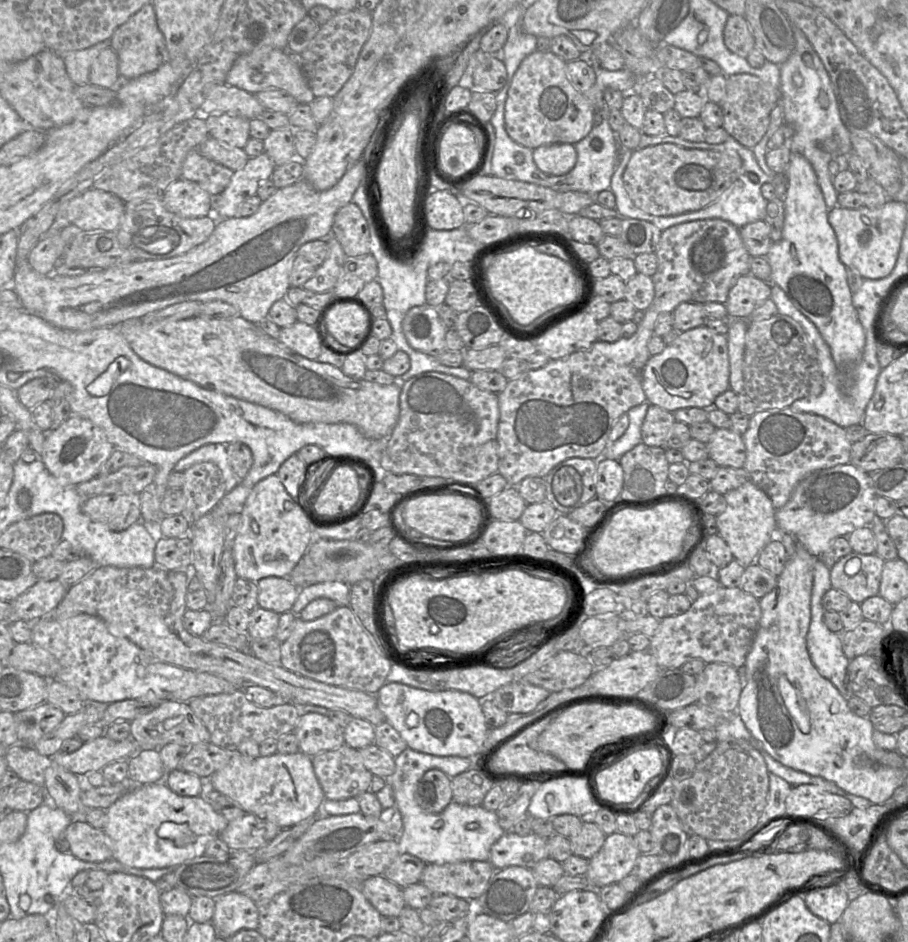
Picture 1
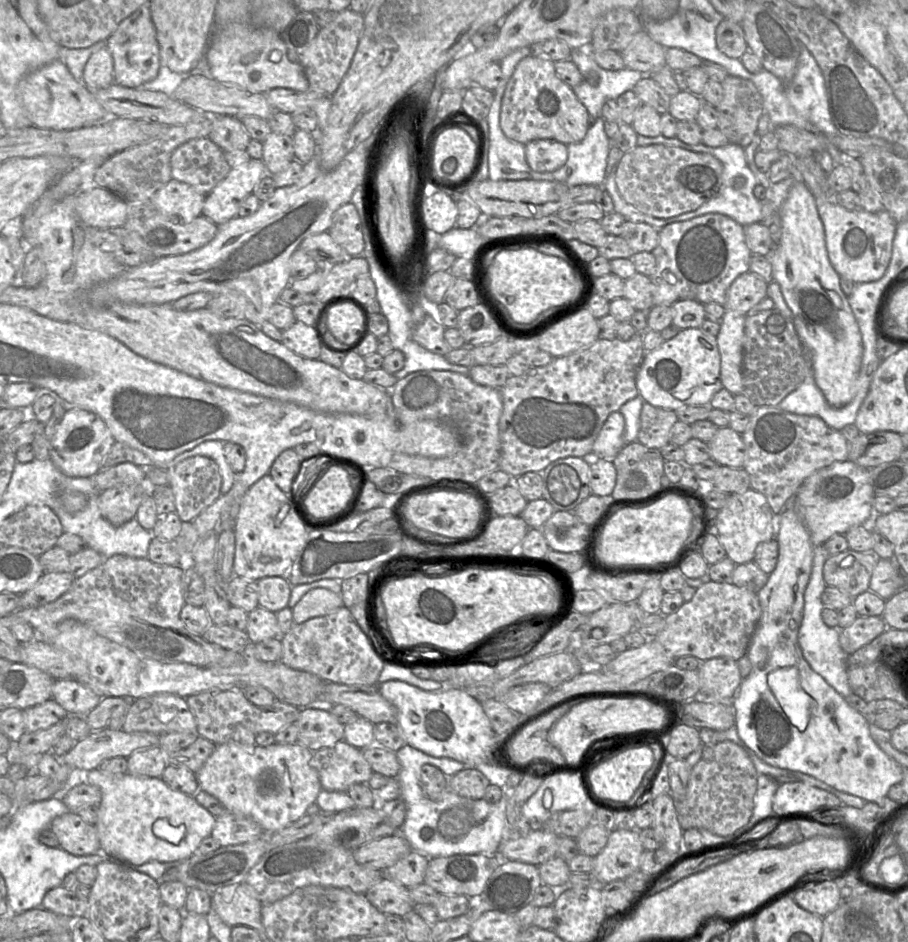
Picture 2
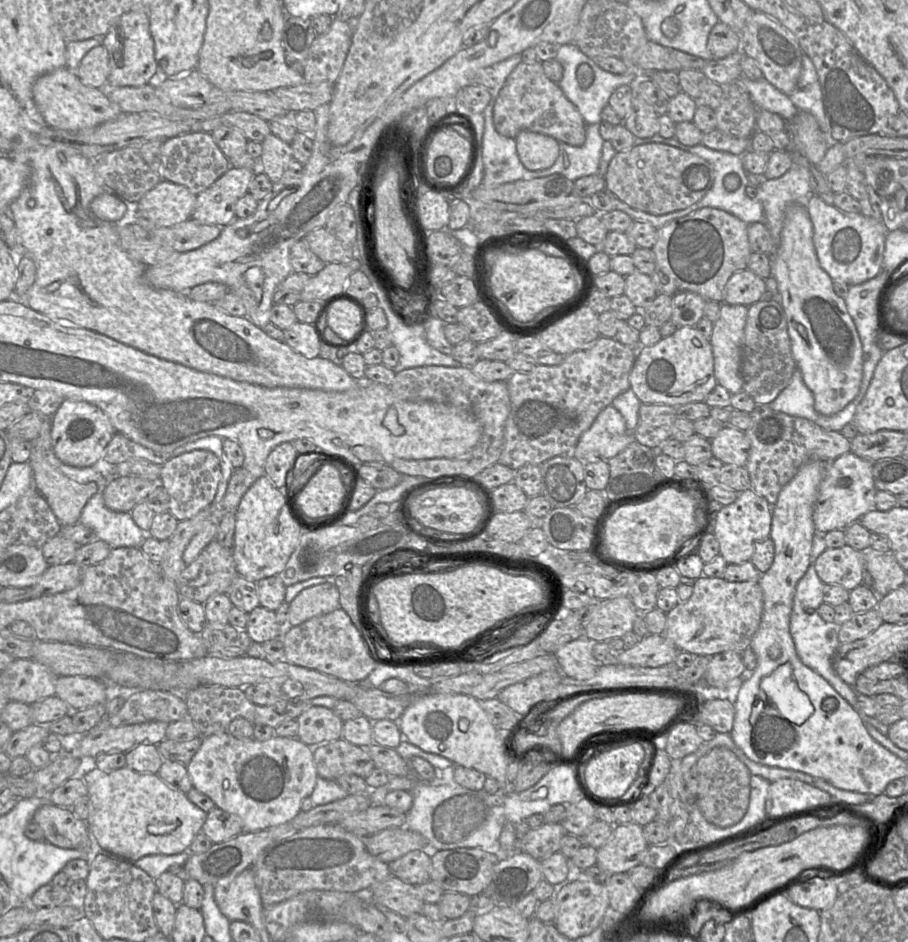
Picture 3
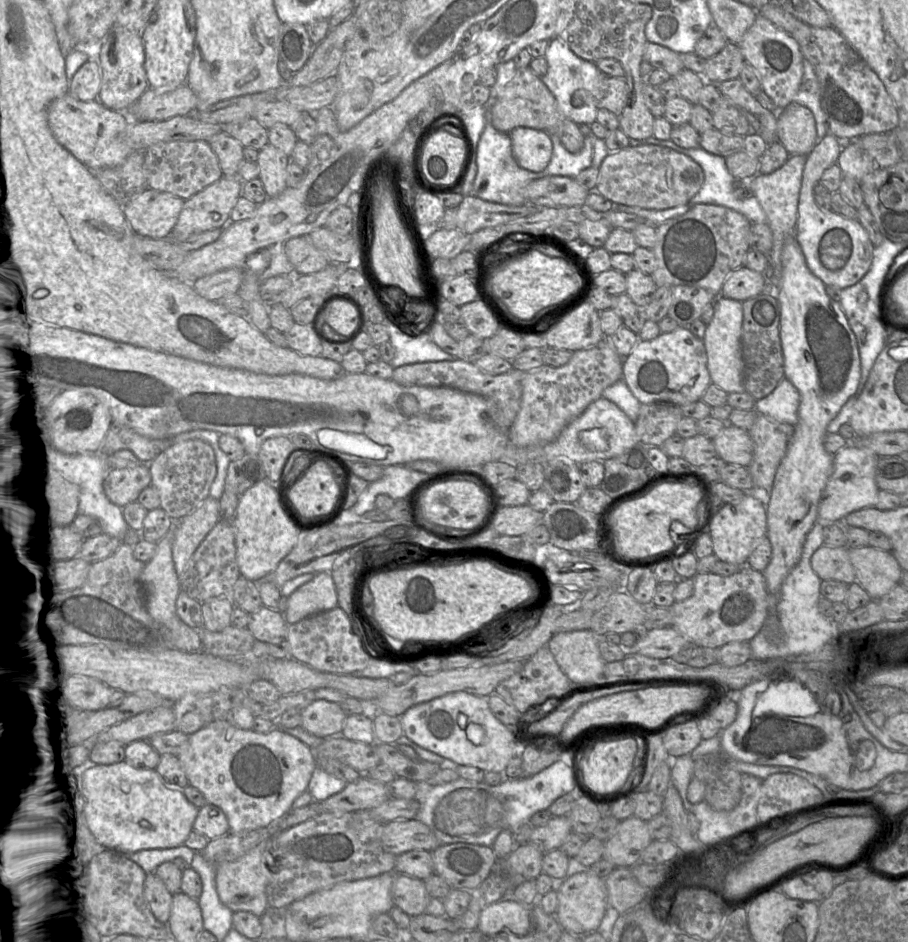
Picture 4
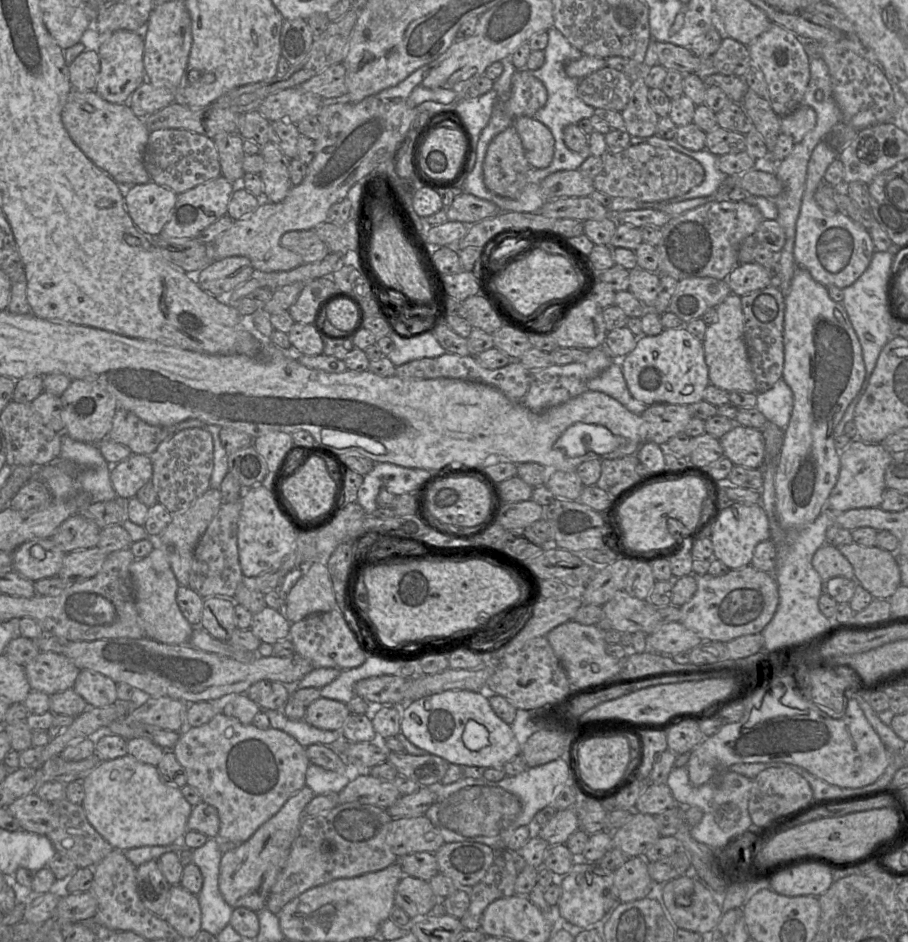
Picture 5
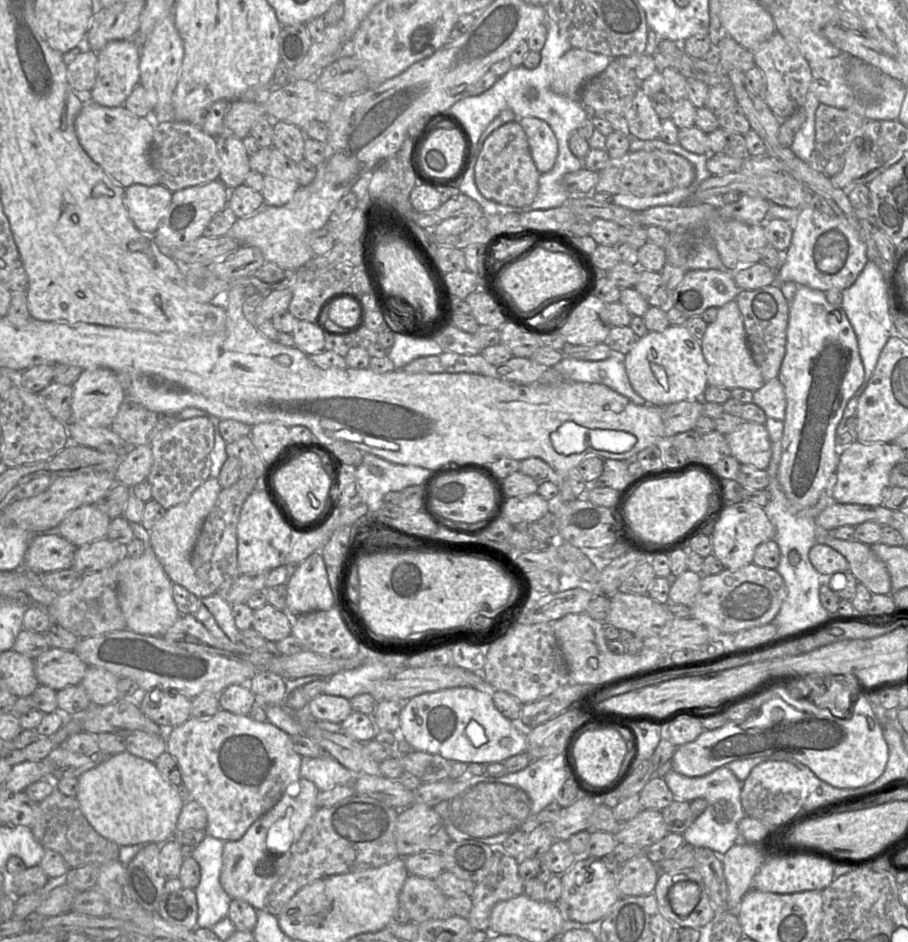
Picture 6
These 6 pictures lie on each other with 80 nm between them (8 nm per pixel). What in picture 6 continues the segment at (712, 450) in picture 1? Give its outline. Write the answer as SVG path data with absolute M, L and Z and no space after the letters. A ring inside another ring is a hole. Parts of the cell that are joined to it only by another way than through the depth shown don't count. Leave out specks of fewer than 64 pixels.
M742 421L726 440L731 449L731 456L740 464L749 465L759 470L766 470L772 456L770 435L765 424Z

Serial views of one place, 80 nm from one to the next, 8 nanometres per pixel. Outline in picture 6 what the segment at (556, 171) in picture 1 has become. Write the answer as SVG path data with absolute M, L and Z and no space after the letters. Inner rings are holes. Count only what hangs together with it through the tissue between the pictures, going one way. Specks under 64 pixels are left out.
M524 117L517 118L522 126L527 141L531 157L540 174L549 172L558 155L558 144L554 132L550 126L538 118Z

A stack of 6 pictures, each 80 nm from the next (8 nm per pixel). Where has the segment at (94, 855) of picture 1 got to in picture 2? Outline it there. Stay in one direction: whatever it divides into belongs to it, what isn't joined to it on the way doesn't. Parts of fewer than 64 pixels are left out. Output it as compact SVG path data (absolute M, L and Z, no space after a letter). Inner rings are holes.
M70 811L56 817L50 830L56 835L60 848L70 854L85 856L100 852L95 825L86 823L77 812Z

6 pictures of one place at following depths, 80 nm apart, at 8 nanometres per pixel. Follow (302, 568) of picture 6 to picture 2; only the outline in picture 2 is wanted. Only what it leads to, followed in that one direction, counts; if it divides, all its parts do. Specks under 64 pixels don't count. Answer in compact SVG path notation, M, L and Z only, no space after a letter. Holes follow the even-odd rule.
M315 588L297 602L292 609L294 624L301 624L314 618L328 615L343 606L341 594L325 588Z

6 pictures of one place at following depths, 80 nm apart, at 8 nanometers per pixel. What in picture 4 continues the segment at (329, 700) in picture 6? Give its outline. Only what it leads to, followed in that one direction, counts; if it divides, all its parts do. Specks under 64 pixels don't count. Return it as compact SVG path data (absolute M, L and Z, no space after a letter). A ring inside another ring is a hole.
M324 699L315 700L302 712L301 727L308 733L322 739L341 736L347 718L338 703Z

